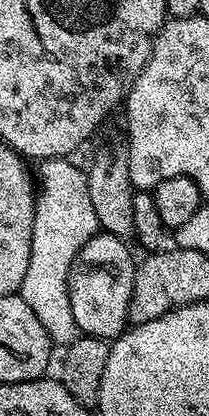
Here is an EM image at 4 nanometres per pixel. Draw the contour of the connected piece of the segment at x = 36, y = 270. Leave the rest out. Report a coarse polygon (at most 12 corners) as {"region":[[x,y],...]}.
{"region":[[39,162],[18,294],[56,347],[81,336],[68,276],[100,229],[87,172]]}

